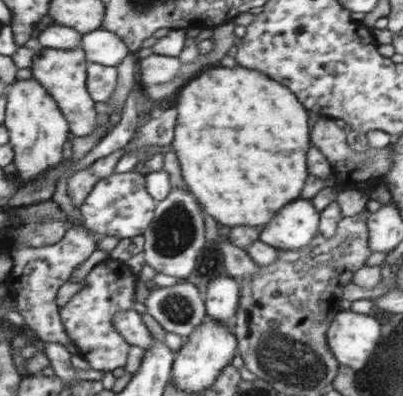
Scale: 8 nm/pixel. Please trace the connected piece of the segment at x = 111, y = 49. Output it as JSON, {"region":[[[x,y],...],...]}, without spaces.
{"region":[[[102,28],[83,34],[80,47],[85,51],[86,62],[103,66],[117,66],[129,54],[121,38]]]}

